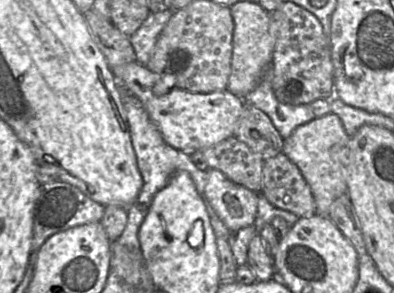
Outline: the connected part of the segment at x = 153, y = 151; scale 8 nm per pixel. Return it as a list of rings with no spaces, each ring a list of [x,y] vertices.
[[[122,86],[119,87],[123,91],[123,106],[130,129],[131,141],[136,155],[137,166],[142,176],[143,185],[135,201],[128,206],[126,227],[121,236],[115,242],[128,247],[131,250],[139,250],[139,228],[147,214],[155,194],[167,185],[171,176],[175,172],[186,171],[191,176],[198,193],[203,199],[205,199],[204,194],[208,171],[202,171],[195,166],[190,157],[191,152],[183,152],[167,144],[156,124],[150,119],[140,100],[133,94],[125,93],[125,88]]]

